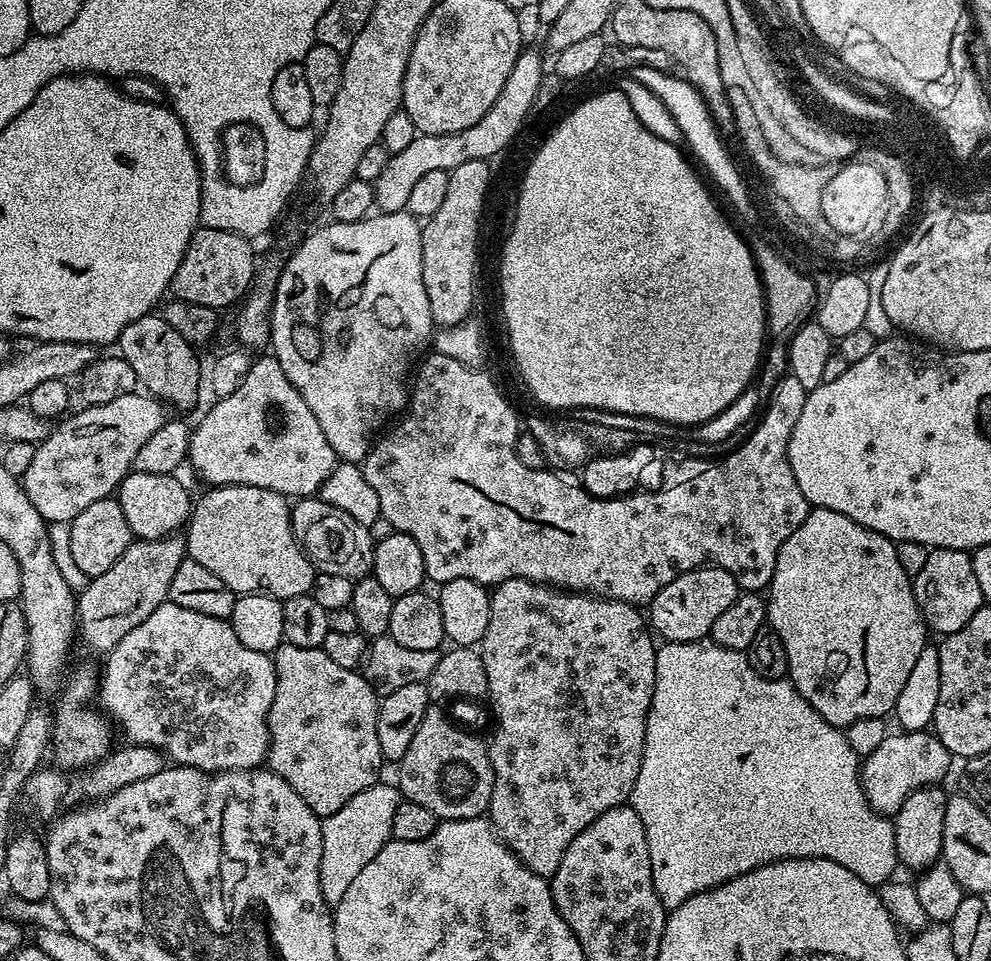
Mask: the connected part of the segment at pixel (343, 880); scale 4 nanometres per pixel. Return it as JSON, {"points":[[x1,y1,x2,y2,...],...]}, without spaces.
{"points":[[377,782,360,794,356,794,346,806,342,806,334,814,323,817,320,829,322,830,322,862,320,863,320,885,322,886,322,898,328,905,334,906,342,902,342,894,358,873,372,861,374,854,382,850,388,841,392,839,392,823,394,822,394,810,400,805,399,791]]}

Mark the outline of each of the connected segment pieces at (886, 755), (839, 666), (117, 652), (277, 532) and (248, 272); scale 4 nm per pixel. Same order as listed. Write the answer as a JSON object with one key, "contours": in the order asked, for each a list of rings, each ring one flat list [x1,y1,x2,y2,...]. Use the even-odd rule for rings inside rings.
{"contours":[[[900,730,897,733,897,736,893,736,893,734,885,736,881,745,869,756,863,757,862,763,859,765,860,785,868,800,868,805,881,816,889,818,895,817,902,802,906,802,906,798,910,798,910,794,916,788,939,785,940,779,948,772,948,763,953,763,954,760,952,753,946,750,946,746,942,746,942,742,931,731]],[[813,507,802,522,802,526,798,526,798,530,794,530,794,534,790,534,790,538,786,538,786,542,782,542,782,546,778,550,778,562,774,566,772,583,766,589,766,620,778,634,778,638,786,650,787,679,792,681,798,694,822,719,841,730,845,730,859,719,887,717,893,711,895,703,898,702,898,694,902,693,906,678,910,675,910,670,912,670,918,654,926,645,924,618,920,614,920,607,916,605,911,579,906,574,906,570,902,570,902,565,898,563,896,544,887,540,882,534,872,532,866,526,846,518,846,514,838,514,834,510,825,508]],[[165,602,154,610,148,618,138,622,136,626,116,646,107,653,108,661,104,664,104,680,99,681,98,696,104,699,103,707,107,715,124,731,129,745,149,744,151,748,159,748,173,765,185,768,199,768,205,774,231,772,237,768,259,768,265,763,268,755,268,711,274,698,276,685,276,666,273,657,266,652,250,650,238,642,238,634,234,634,228,620,210,618,206,614,197,614,195,610,186,610,186,606,178,606]],[[222,484,207,489,201,500,195,501,186,525,187,559,206,566,217,578,237,594,262,592,283,602,295,595,311,593,314,569,292,534,290,504,278,492,245,484]],[[197,227,186,246,182,262,178,262,178,270,174,270,171,295,182,302,194,302,194,306,223,310,233,303,233,307,248,291,256,274,258,256,252,253,252,244,249,237,237,232]]]}

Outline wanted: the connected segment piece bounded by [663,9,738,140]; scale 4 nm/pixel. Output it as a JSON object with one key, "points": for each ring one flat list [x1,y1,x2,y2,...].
{"points":[[664,9,664,53,665,57,680,63,683,73,697,89,705,102,717,135,727,140,737,133,733,108,730,106,728,89,722,82,718,67,718,48,711,24,705,16,690,9]]}

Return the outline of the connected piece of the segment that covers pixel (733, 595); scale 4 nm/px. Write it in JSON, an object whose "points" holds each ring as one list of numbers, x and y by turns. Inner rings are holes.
{"points":[[705,566,683,572,678,578,674,578,674,582,662,586,662,590,658,590,658,594,652,600,650,605,651,631,661,641,674,644,703,640,711,633,715,620,729,606,734,606,741,592,742,589,736,585,735,578,721,568]]}

